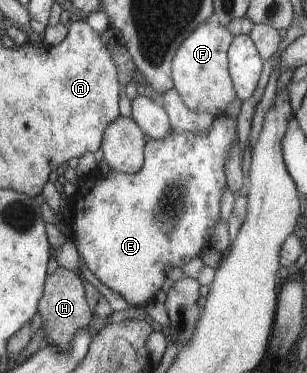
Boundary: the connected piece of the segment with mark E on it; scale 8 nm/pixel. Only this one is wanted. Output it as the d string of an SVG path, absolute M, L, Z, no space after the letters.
M219 116L215 118L209 133L203 135L191 135L190 133L175 133L173 128L170 134L163 139L150 139L148 145L145 146L145 165L144 169L139 170L136 174L122 174L119 171L111 171L106 167L102 167L97 174L85 177L77 186L76 193L71 197L73 222L71 222L73 240L76 243L79 255L83 257L83 261L89 267L93 275L110 290L120 293L126 302L133 307L145 307L145 304L159 292L163 280L165 280L165 270L169 266L177 266L180 268L183 262L191 260L191 258L199 257L203 247L209 245L212 230L216 228L216 223L220 220L220 197L227 188L226 176L224 175L225 164L231 157L232 143L238 138L236 129L236 119L229 116Z

